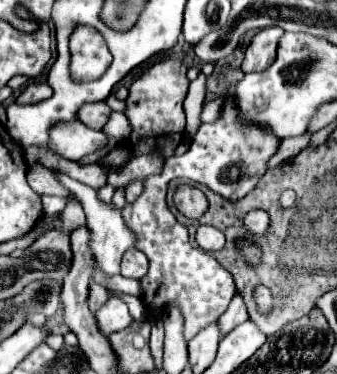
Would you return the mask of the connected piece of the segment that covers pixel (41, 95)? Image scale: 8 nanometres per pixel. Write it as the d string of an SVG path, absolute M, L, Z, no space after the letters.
M31 83L27 89L21 91L17 103L39 103L53 95L53 89L47 83Z

